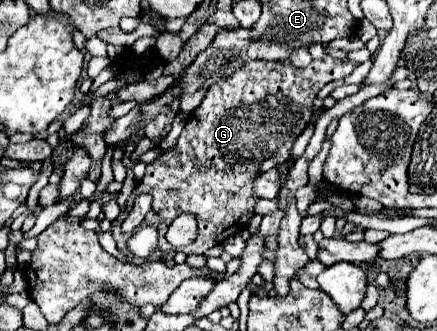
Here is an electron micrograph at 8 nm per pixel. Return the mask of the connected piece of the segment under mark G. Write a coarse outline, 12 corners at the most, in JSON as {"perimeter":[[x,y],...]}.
{"perimeter":[[347,59],[245,63],[215,83],[127,201],[199,223],[203,255],[255,215]]}

